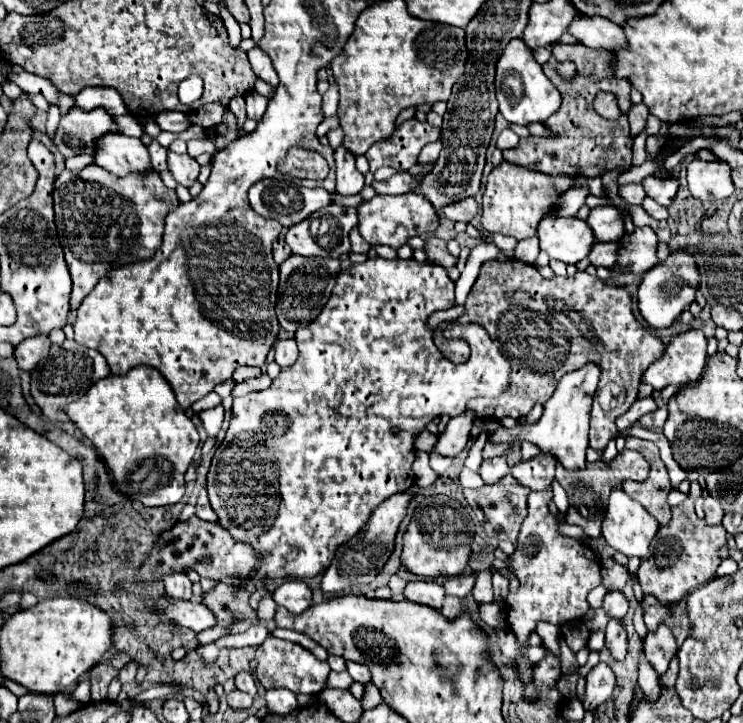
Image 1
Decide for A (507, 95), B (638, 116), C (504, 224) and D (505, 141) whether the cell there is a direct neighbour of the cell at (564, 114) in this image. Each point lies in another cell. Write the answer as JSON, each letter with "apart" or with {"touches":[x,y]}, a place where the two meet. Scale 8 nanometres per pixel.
{"A":{"touches":[556,88]},"B":{"touches":[628,122]},"C":{"touches":[526,167]},"D":{"touches":[512,148]}}

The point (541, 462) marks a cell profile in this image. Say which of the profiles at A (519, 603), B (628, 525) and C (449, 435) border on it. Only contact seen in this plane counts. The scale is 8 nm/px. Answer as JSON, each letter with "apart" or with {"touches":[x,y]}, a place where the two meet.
{"A":{"touches":[541,491]},"B":"apart","C":"apart"}

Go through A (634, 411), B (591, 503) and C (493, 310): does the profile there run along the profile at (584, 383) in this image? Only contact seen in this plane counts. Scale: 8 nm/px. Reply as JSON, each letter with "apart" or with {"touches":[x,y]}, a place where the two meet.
{"A":"apart","B":{"touches":[569,468]},"C":{"touches":[593,395]}}

